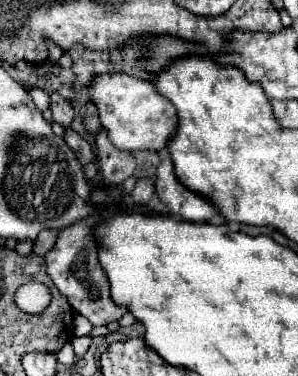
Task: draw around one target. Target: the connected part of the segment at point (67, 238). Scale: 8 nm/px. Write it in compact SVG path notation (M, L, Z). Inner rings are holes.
M99 216L79 220L67 228L61 230L53 250L45 254L45 264L47 264L47 274L55 282L61 294L69 298L71 308L85 316L93 326L103 326L109 322L121 320L123 314L127 314L127 308L117 306L111 300L111 290L109 290L109 280L107 274L103 272L99 258L97 258L97 238L93 234L93 228L101 222Z

